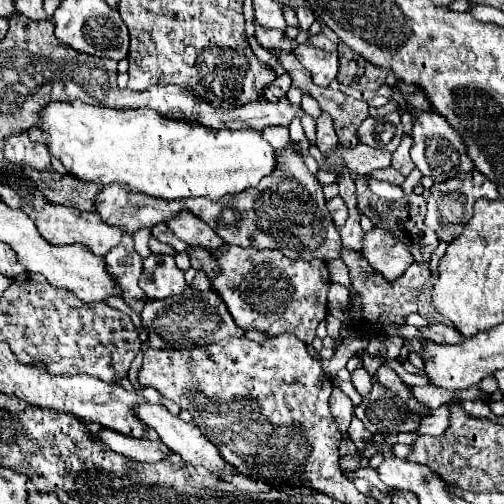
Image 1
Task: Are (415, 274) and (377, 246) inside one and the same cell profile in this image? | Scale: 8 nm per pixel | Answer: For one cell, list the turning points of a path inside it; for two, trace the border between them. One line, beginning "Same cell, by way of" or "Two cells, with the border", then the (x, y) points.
Two cells, with the border (391, 281), (395, 281), (397, 278), (400, 278), (405, 273), (405, 270), (407, 270), (407, 268), (409, 268), (409, 266), (413, 262), (415, 262)

